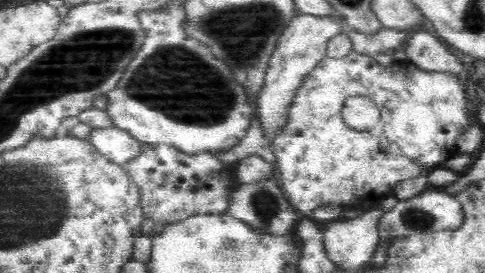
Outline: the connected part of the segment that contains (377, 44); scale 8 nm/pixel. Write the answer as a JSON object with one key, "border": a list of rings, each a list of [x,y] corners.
{"border":[[[348,27],[346,29],[349,38],[353,43],[353,50],[362,55],[374,56],[378,53],[396,49],[406,44],[406,39],[414,35],[414,31],[400,31],[382,27],[376,33],[364,33],[358,29]]]}

